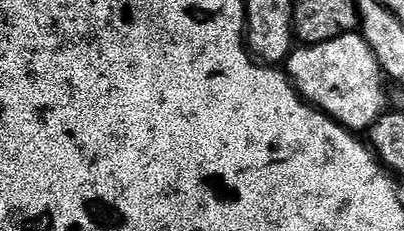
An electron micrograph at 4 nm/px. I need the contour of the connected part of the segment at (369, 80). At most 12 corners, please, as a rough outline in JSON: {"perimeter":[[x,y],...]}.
{"perimeter":[[360,31],[294,47],[301,97],[351,133],[387,111]]}

